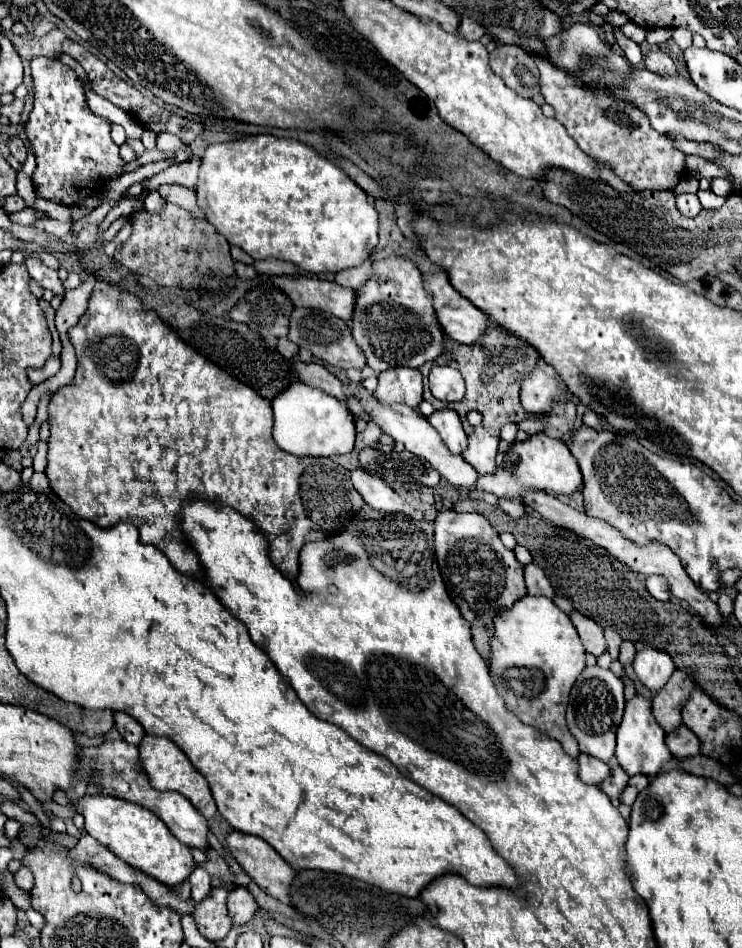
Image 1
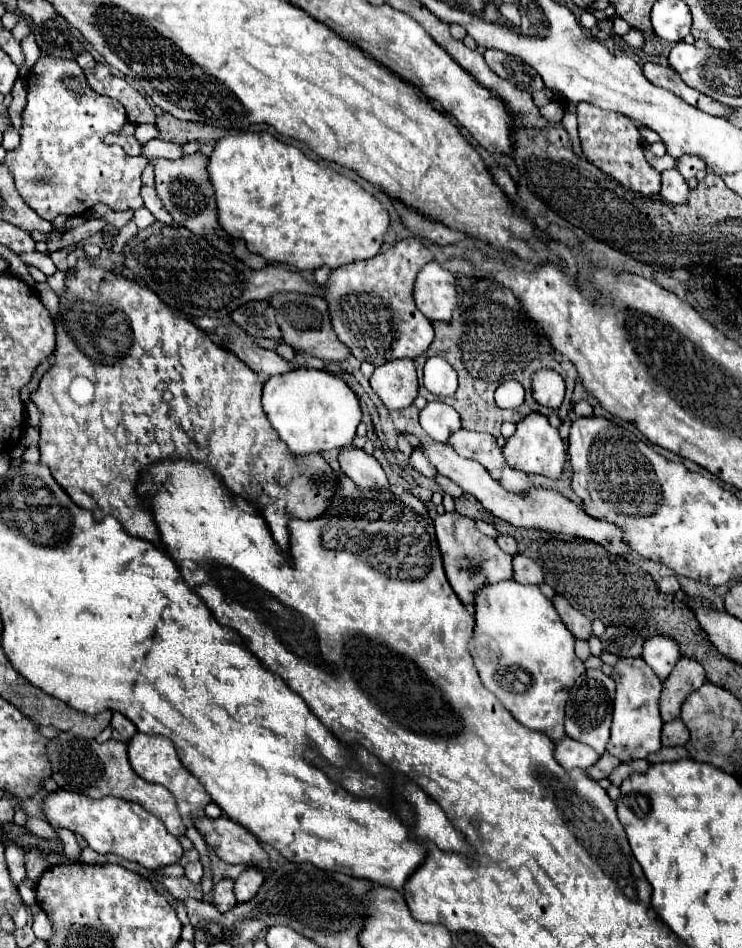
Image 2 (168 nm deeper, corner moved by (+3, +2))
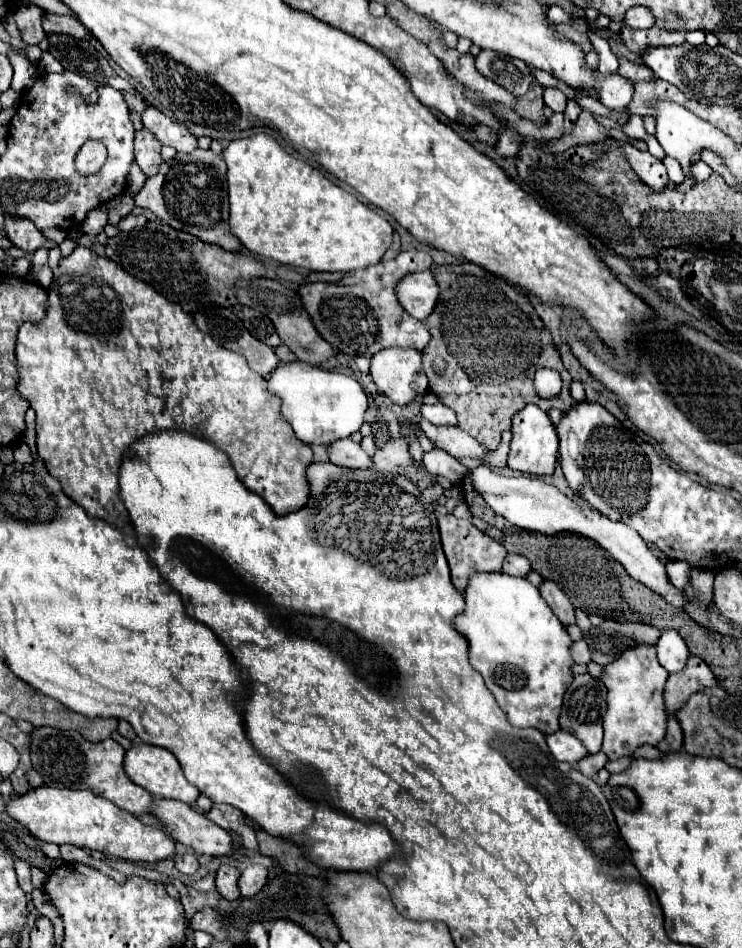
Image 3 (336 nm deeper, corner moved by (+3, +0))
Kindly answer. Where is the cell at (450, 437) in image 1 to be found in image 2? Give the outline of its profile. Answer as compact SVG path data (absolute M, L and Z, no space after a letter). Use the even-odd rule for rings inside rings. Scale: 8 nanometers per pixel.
M435 400L429 402L419 416L419 422L423 426L423 430L437 442L447 442L449 434L461 428L459 422L459 414L445 402Z

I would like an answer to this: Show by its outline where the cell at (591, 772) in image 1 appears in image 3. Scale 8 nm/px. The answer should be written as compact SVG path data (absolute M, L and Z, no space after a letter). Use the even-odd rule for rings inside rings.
M563 730L549 734L547 746L559 762L569 762L569 764L577 764L579 760L583 760L589 754L577 738L573 738L569 732L563 732Z

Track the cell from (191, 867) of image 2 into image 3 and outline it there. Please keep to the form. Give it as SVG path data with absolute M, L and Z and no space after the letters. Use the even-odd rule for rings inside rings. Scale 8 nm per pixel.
M185 852L185 854L177 854L175 856L175 862L177 862L177 870L185 876L191 876L197 872L199 868L199 862L197 862L197 854L193 852Z

